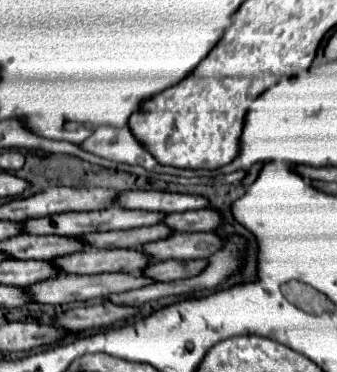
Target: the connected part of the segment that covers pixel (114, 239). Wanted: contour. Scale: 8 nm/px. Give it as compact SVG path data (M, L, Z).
M160 222L154 226L146 226L146 228L132 228L132 230L122 230L122 232L98 232L98 234L82 236L82 238L88 238L88 242L92 242L92 248L132 248L132 250L138 250L144 244L164 240L170 234L174 234L170 230L170 226Z

